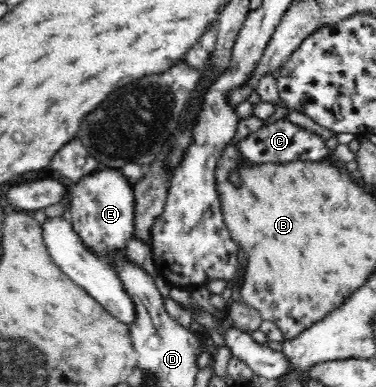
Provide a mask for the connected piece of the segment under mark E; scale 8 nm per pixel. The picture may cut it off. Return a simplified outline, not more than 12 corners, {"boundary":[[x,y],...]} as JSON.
{"boundary":[[120,169],[70,184],[69,220],[99,257],[125,248],[135,197]]}

